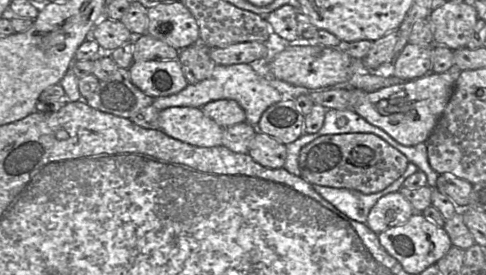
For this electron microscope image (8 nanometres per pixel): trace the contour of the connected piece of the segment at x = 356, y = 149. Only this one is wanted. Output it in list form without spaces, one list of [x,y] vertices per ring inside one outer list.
[[[372,133],[322,135],[304,146],[299,154],[301,177],[311,185],[377,193],[406,170],[409,160],[379,136]]]

